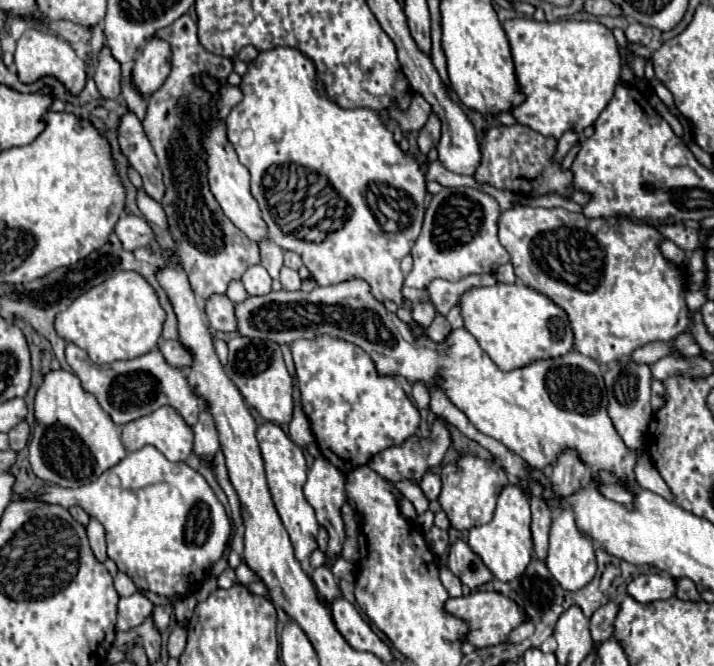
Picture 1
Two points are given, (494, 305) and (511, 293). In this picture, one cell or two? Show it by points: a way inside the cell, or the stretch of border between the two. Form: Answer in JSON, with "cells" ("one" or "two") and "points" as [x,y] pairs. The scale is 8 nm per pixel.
{"cells":"one","points":[[506,309]]}

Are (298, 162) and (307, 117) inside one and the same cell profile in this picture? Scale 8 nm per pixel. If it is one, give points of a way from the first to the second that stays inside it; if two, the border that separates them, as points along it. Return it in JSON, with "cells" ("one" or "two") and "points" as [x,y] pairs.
{"cells":"one","points":[[313,124]]}

